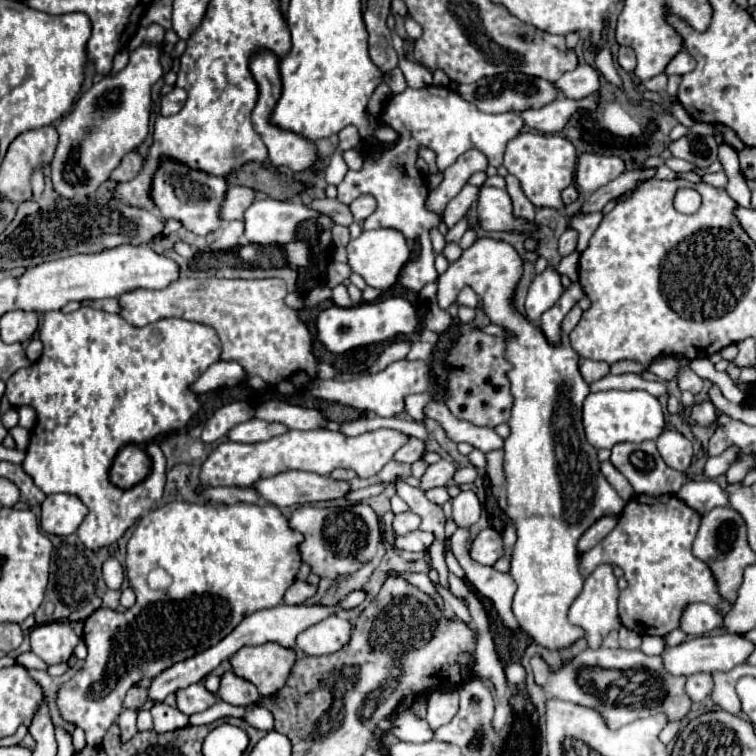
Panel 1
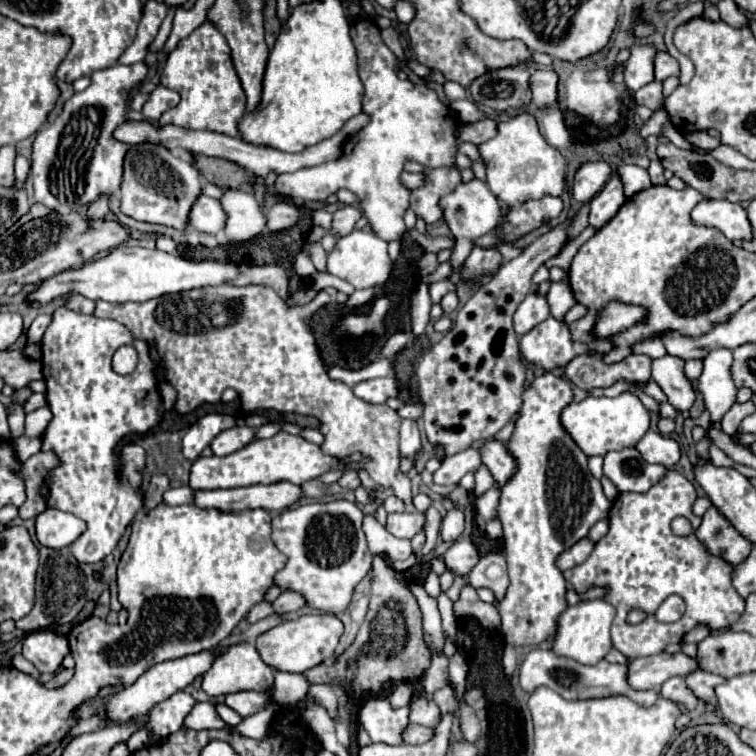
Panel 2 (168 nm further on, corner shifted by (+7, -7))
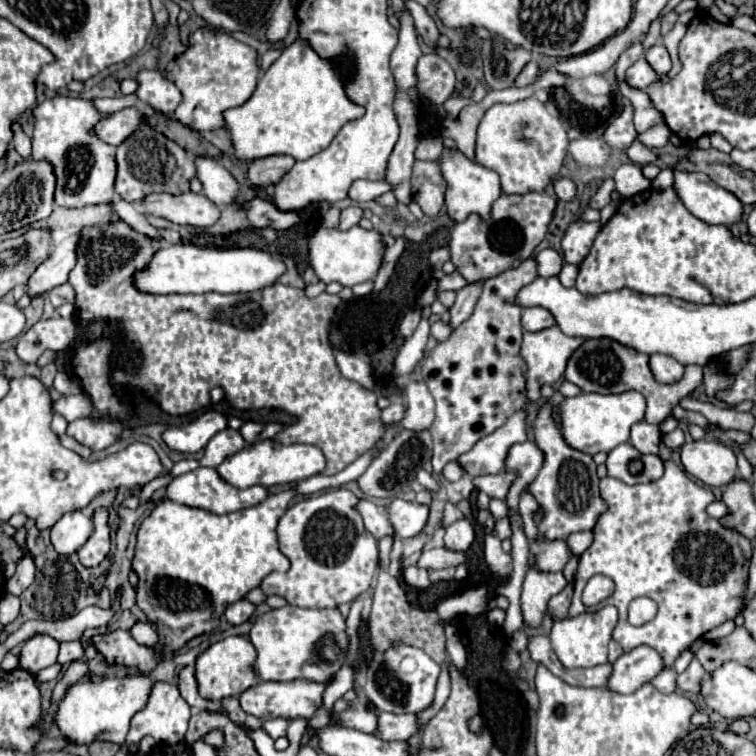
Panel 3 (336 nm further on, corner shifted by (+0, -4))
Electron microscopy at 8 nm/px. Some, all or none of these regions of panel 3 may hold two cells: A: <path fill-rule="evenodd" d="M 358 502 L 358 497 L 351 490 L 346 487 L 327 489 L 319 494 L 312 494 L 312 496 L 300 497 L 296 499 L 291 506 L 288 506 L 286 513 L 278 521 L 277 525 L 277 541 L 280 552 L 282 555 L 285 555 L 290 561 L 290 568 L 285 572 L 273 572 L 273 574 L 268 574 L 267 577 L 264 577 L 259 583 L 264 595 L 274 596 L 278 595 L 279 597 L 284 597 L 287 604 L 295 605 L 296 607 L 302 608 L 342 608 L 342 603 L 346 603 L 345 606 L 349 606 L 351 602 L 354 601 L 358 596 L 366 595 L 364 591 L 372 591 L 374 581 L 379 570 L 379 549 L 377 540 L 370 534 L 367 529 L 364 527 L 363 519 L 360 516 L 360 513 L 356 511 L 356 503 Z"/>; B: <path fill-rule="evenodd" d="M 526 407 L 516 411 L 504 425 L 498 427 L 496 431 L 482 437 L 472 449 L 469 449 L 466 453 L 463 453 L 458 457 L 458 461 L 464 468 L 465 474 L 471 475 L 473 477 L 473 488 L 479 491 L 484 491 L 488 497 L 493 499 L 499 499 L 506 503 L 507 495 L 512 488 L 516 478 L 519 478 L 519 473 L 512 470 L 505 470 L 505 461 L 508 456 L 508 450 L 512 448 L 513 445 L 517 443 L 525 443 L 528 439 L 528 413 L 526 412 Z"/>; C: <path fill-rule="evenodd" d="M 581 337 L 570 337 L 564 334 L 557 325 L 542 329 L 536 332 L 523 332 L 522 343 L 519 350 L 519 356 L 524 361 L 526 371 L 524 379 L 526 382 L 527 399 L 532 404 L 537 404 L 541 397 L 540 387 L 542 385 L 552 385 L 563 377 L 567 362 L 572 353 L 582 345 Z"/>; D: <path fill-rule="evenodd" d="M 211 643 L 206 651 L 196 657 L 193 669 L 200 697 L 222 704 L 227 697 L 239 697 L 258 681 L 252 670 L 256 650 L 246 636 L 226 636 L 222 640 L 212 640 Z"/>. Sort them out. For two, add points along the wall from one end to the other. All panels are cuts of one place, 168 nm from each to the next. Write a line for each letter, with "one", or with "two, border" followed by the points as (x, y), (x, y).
A: one
B: two, border (504, 470), (476, 475), (473, 478)
C: one
D: one

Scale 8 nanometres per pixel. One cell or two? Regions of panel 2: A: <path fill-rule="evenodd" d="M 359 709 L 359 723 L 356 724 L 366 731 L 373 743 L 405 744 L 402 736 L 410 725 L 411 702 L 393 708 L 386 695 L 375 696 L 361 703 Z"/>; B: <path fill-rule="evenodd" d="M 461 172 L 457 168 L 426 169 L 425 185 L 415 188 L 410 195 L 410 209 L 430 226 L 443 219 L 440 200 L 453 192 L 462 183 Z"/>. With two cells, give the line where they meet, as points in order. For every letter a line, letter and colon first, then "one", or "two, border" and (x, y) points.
A: one
B: one

